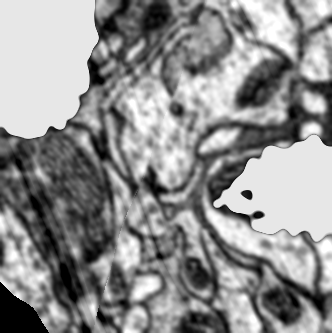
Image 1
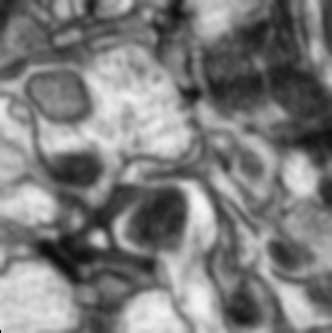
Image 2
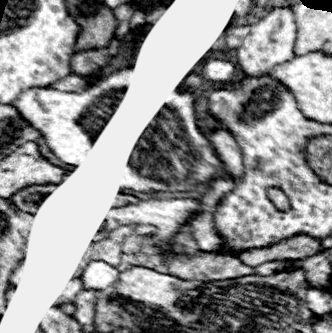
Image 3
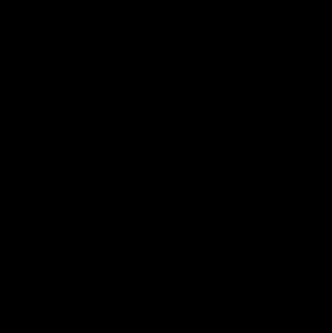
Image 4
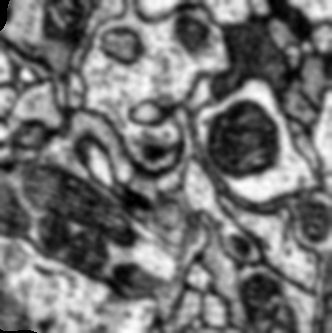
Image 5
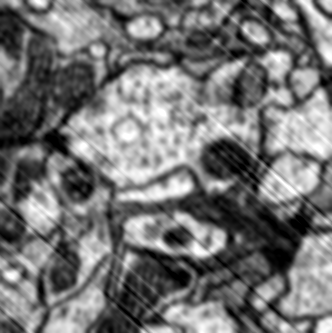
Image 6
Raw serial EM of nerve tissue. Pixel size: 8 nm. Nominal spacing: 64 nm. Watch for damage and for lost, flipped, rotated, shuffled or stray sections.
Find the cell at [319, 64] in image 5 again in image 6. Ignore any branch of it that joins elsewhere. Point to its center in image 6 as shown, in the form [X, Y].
[234, 293]

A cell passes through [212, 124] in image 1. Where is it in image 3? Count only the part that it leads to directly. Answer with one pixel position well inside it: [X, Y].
[264, 119]

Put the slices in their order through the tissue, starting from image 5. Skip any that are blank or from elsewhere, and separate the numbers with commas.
5, 3, 1, 2, 6

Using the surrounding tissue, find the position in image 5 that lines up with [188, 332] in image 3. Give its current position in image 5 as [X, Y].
[103, 268]

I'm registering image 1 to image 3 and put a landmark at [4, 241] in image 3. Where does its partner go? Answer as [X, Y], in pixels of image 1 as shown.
[173, 318]

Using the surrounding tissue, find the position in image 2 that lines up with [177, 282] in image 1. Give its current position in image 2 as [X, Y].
[297, 246]

